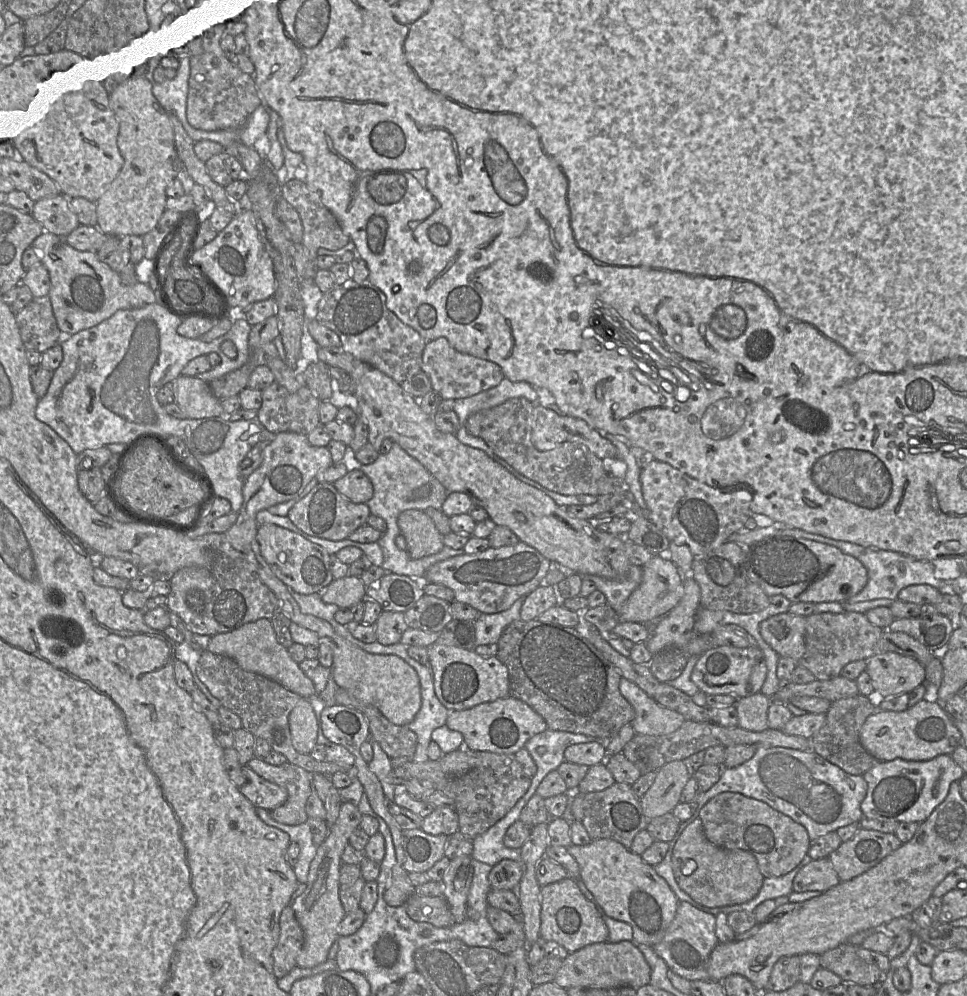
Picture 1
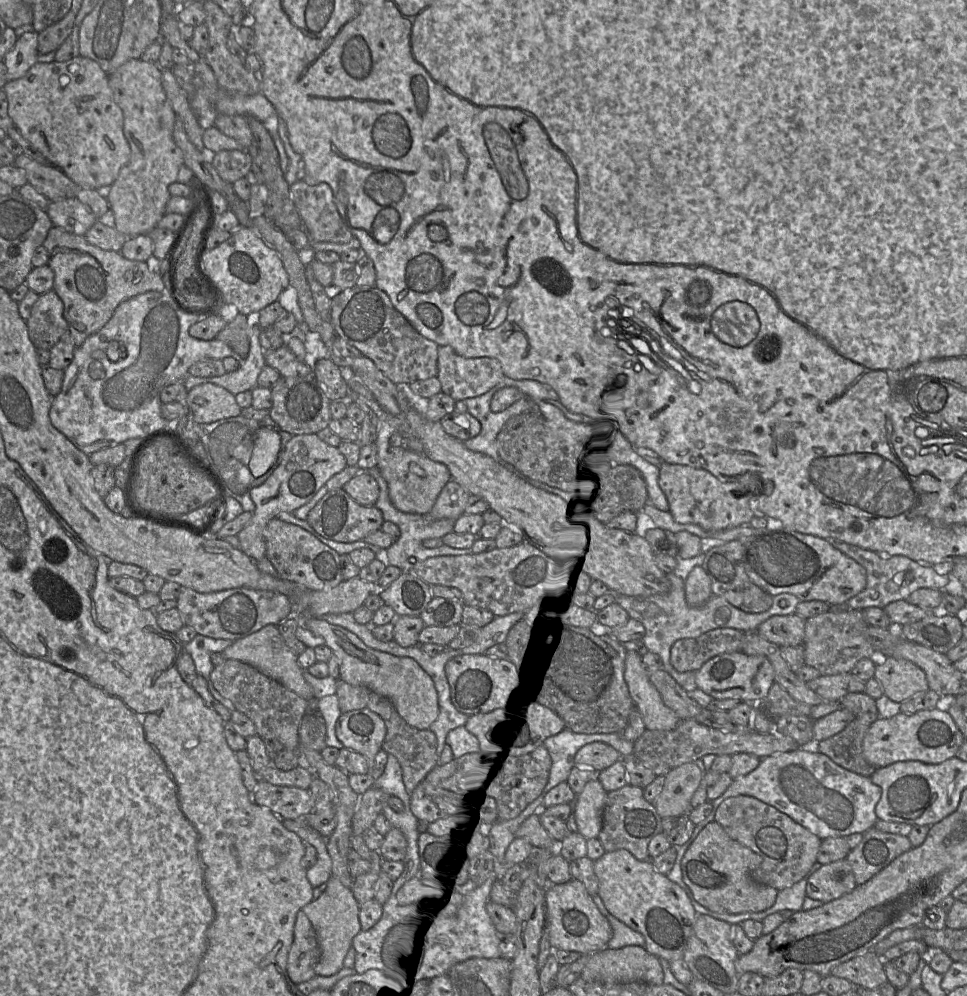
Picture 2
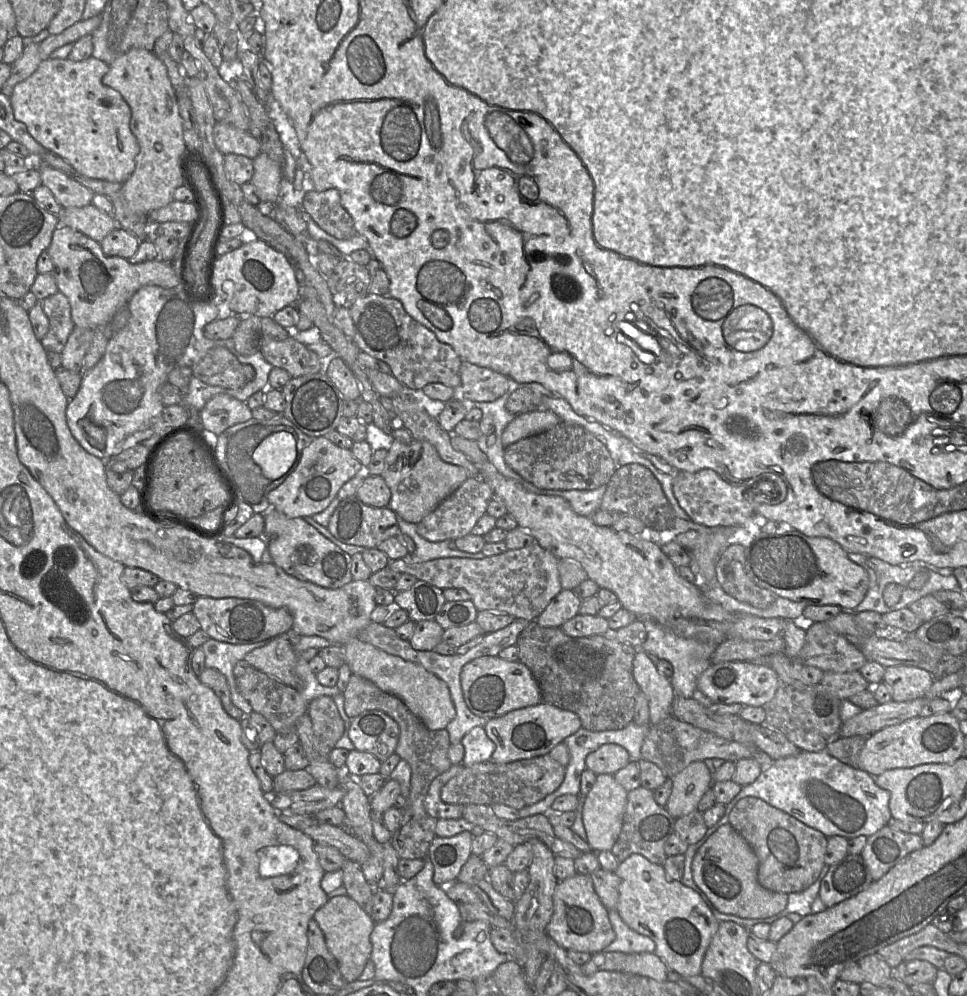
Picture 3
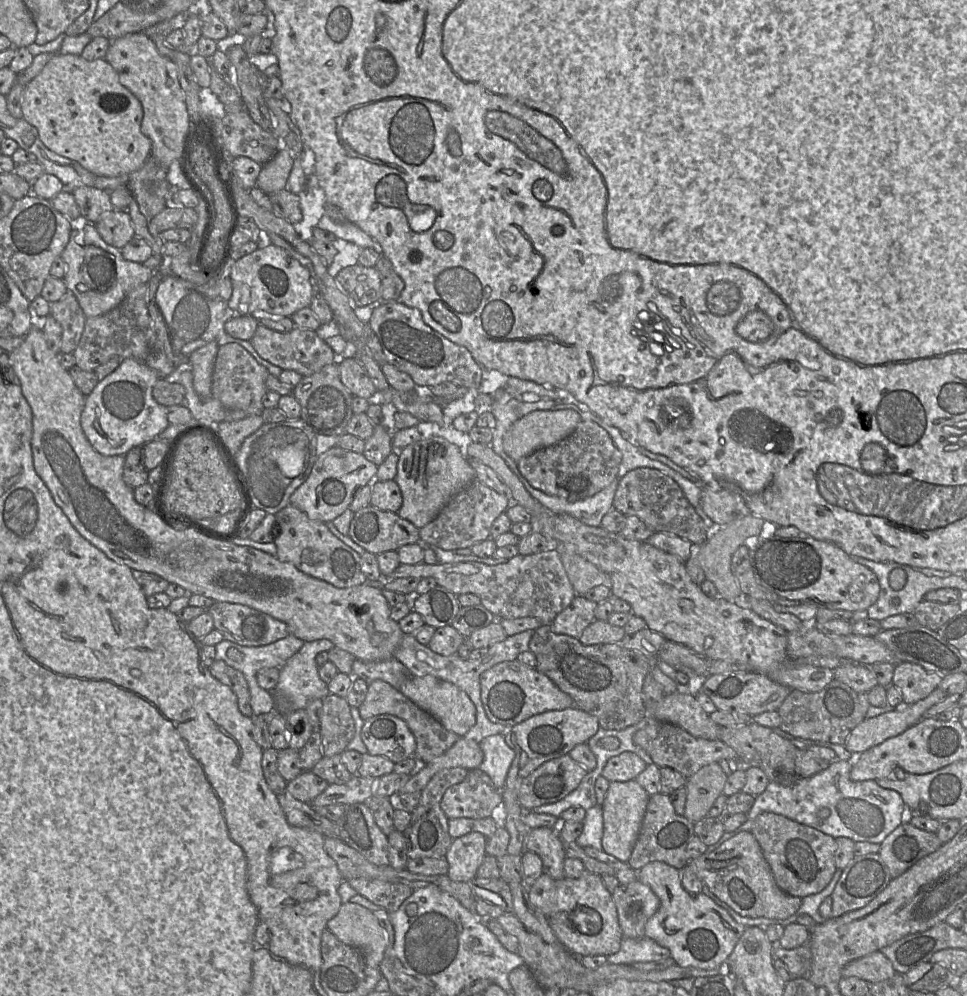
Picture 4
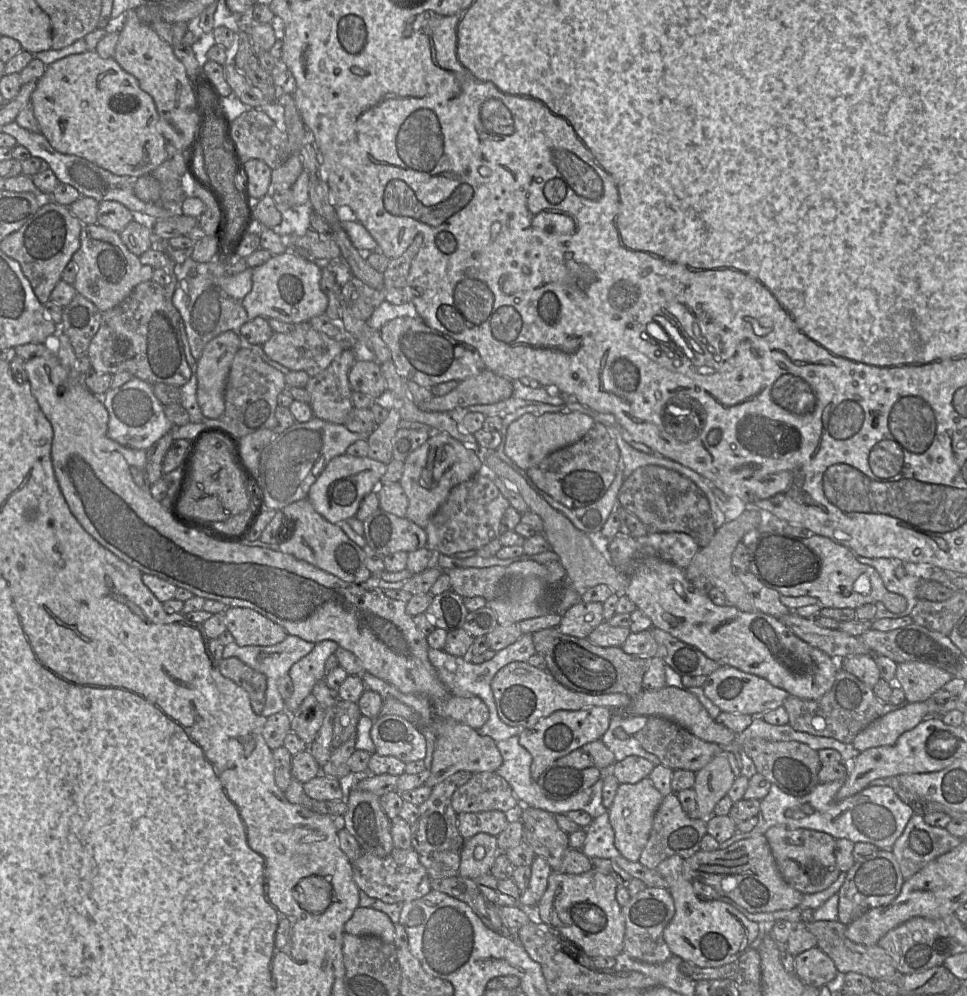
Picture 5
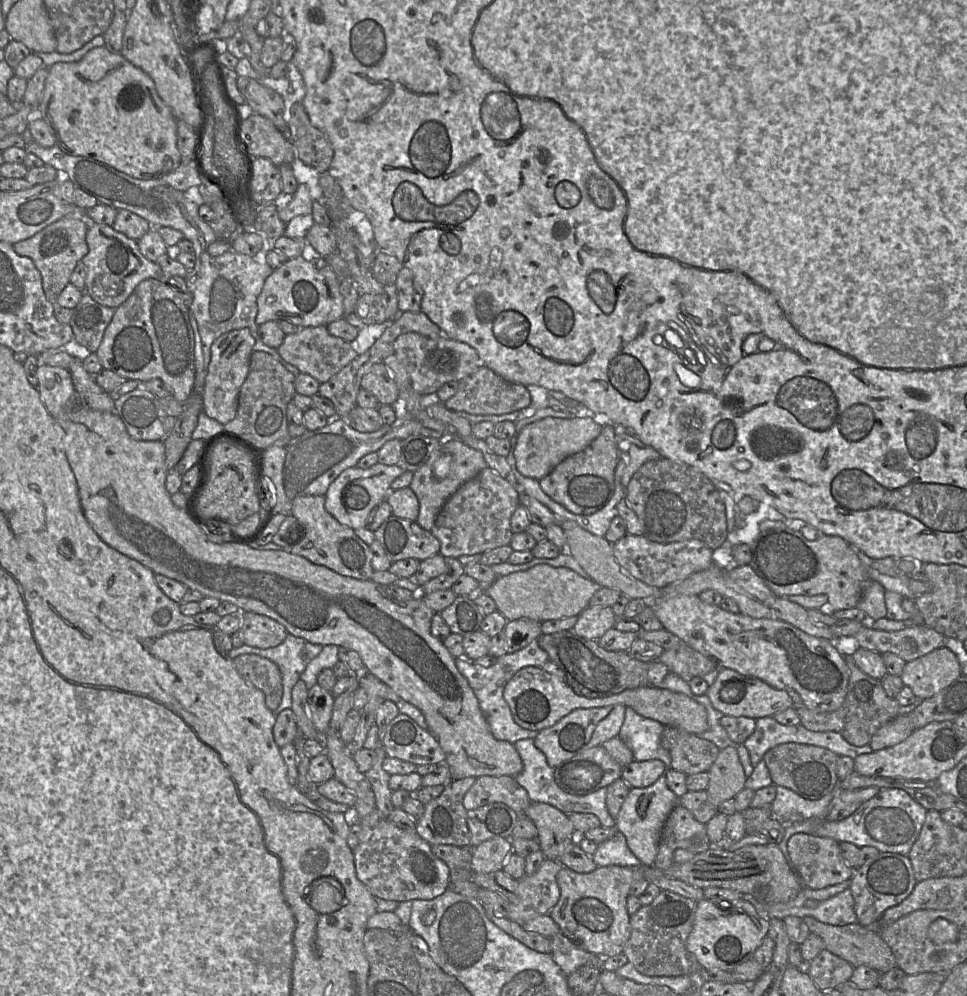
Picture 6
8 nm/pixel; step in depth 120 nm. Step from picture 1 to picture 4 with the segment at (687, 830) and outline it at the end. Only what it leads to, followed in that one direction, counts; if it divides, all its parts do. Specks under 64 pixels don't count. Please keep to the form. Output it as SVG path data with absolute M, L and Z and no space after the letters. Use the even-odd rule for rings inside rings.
M739 828L735 831L734 836L720 845L717 842L708 846L703 855L688 863L698 879L742 916L786 919L794 915L802 898L790 895L778 887L755 836Z

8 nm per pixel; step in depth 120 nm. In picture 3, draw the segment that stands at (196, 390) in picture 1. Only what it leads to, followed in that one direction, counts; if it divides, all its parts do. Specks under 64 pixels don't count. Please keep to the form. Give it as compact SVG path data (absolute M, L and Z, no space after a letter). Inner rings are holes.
M227 394L215 395L200 410L202 426L210 437L252 418L252 410L245 402Z

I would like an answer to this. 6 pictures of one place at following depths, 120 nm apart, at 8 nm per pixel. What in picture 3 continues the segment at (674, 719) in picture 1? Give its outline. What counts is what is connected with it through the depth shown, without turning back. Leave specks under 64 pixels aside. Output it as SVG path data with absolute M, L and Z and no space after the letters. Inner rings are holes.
M638 649L633 661L633 677L640 691L647 697L650 724L658 724L671 717L676 696L671 680L661 675L644 650Z

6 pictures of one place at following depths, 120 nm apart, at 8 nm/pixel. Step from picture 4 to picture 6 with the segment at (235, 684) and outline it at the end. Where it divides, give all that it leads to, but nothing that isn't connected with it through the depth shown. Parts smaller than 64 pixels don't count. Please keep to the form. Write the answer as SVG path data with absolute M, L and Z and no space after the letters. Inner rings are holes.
M242 654L232 660L242 678L263 692L267 708L276 711L283 696L282 675L278 666L255 654Z

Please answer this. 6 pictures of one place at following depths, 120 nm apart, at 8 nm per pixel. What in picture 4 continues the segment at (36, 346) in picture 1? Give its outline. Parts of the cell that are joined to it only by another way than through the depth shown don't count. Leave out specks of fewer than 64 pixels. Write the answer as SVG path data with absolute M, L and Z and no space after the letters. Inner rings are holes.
M68 290L60 300L51 302L50 315L62 327L62 353L73 353L79 344L87 320L75 295Z

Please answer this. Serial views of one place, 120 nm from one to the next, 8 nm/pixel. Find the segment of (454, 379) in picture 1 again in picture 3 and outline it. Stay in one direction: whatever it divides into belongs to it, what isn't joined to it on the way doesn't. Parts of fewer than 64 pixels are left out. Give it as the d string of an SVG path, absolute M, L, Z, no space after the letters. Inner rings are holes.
M467 361L461 363L460 377L462 393L472 401L491 402L519 387L527 387L543 395L553 395L538 382L518 383L508 376Z

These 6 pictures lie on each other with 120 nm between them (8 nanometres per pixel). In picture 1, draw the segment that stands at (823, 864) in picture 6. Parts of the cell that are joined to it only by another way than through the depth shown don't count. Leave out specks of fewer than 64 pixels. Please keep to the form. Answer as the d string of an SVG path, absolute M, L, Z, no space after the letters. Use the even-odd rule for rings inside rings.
M723 792L712 797L699 811L706 838L714 845L752 854L765 878L780 877L796 868L811 846L806 828L771 806L738 792Z

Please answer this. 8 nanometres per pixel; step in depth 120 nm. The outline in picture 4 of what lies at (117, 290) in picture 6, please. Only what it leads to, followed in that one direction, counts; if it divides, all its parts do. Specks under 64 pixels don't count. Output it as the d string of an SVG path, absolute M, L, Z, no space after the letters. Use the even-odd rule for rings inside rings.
M80 222L73 226L69 241L60 258L66 263L63 281L77 298L87 318L103 315L117 307L131 290L147 283L155 272L142 263L126 260L121 249L107 244L94 223Z

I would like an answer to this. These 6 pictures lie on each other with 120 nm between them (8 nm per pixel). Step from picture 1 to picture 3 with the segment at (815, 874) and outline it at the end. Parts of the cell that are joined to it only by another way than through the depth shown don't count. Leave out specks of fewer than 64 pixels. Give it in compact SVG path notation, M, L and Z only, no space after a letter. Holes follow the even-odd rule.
M848 854L821 871L818 897L830 908L867 889L874 879L861 854Z

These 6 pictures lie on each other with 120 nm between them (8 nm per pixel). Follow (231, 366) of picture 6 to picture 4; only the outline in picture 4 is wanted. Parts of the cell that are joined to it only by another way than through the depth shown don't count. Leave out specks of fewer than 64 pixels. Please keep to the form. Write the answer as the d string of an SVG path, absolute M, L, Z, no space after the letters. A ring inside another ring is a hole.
M209 342L188 356L192 367L193 388L203 400L213 397L212 374L219 344Z

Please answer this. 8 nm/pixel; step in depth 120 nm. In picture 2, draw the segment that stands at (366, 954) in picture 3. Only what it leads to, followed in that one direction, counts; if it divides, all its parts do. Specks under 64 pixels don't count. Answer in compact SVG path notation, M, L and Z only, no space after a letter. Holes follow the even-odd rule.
M331 876L322 894L302 908L301 911L307 916L317 935L320 959L314 971L318 976L332 976L344 968L344 959L352 948L352 940L362 931L359 921L360 907L352 891L339 879Z

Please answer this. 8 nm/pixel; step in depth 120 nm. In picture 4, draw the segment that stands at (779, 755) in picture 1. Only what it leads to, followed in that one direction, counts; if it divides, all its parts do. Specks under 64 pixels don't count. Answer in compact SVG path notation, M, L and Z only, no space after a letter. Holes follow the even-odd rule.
M837 759L831 761L825 770L810 777L801 777L790 786L770 781L765 791L756 796L747 813L748 819L739 830L750 832L753 821L759 814L773 812L834 838L848 837L854 842L881 844L892 831L905 822L906 805L897 791L883 788L875 780L851 780L852 767L852 762Z

